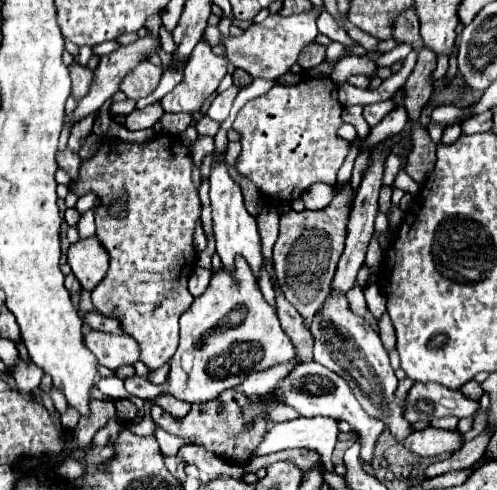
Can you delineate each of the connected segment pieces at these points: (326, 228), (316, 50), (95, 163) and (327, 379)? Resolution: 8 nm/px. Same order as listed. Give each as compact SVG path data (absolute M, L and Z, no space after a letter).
M346 185L342 191L336 191L332 203L322 211L290 211L280 217L280 235L274 243L274 271L282 293L304 319L314 317L330 293L336 265L344 251L350 199L352 189Z
M310 43L302 49L302 53L298 57L298 63L300 63L302 69L312 69L312 67L320 65L324 59L326 59L326 49L318 43Z
M154 135L152 139L144 141L144 143L132 143L132 141L122 141L122 139L104 139L98 147L98 151L90 157L90 159L84 159L82 165L80 165L80 171L78 171L78 177L70 181L68 189L74 191L78 197L86 195L86 193L96 193L96 239L102 243L102 247L108 251L108 257L110 257L110 269L106 273L106 277L100 281L100 285L92 291L92 303L94 303L94 309L106 317L114 317L120 321L122 329L126 335L130 335L132 339L138 341L138 347L140 347L140 361L148 367L148 369L158 369L162 367L164 363L170 361L170 355L174 355L176 347L178 347L178 319L184 311L188 311L188 307L192 305L194 297L190 295L186 283L188 283L188 277L190 273L196 269L196 251L194 251L194 245L192 245L192 235L194 235L194 229L200 221L200 213L202 213L202 201L198 197L198 187L194 185L192 181L192 153L190 153L190 147L180 139L180 137L166 137L166 135Z
M308 361L308 363L298 363L298 367L284 377L278 383L278 391L272 393L270 399L264 397L254 397L250 399L250 405L246 405L242 409L244 421L246 421L246 429L250 429L258 417L266 417L266 407L270 401L280 401L284 405L290 405L292 409L296 409L302 417L334 417L334 419L344 419L346 423L350 423L350 427L360 435L360 459L362 463L372 463L374 457L374 443L378 439L378 435L384 431L384 423L376 417L371 417L360 407L360 403L356 401L352 389L348 387L348 383L338 377L334 371L318 365L316 361Z

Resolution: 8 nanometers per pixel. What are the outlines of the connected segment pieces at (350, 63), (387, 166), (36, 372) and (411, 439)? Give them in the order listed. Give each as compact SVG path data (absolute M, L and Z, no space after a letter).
M344 57L335 65L330 77L337 86L340 86L351 75L372 75L374 71L376 65L368 57Z
M392 153L392 155L386 157L386 161L384 161L384 179L382 179L382 183L384 183L384 185L392 185L398 169L400 169L400 157Z
M18 361L14 367L12 367L12 377L16 381L16 387L18 391L22 393L30 393L34 391L38 385L40 385L40 379L42 379L42 369L36 367L32 361Z
M426 427L420 431L412 431L404 439L402 445L422 457L434 457L434 455L458 451L462 447L462 435L458 431L444 431L444 429Z

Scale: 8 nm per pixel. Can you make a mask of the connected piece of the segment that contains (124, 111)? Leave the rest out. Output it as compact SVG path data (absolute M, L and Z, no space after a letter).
M126 99L122 103L112 103L110 111L116 113L116 115L128 115L128 113L134 111L134 107L136 107L136 101L134 99Z

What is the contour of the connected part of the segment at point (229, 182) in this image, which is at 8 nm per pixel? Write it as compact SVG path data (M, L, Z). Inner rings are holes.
M226 149L222 153L222 161L210 169L210 205L212 205L212 217L214 217L216 251L222 259L224 269L228 269L230 273L234 273L234 257L242 255L248 261L252 273L258 275L264 259L262 259L262 253L260 253L260 235L258 235L256 219L246 211L244 201L242 201L242 189L230 177L224 155L226 155Z

